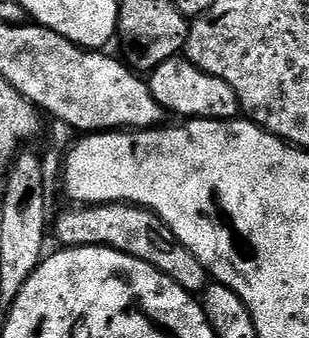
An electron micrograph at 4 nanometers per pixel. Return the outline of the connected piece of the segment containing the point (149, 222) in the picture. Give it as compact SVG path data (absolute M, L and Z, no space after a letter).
M117 203L114 205L89 205L87 207L72 207L69 213L55 218L54 233L60 236L59 244L69 249L101 245L107 249L117 249L134 259L142 259L146 264L153 265L162 271L178 287L193 295L203 294L210 284L210 274L190 250L185 247L170 231L168 224L151 209L139 205Z

